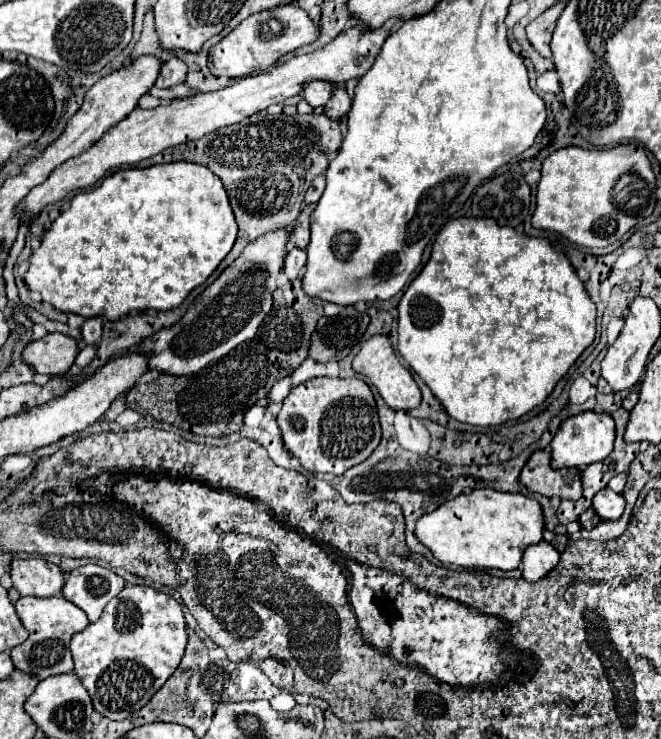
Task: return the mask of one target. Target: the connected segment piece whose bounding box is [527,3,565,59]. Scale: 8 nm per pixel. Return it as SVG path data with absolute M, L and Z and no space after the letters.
M557 3L557 7L551 7L549 11L545 11L543 15L539 15L535 21L531 21L527 25L527 39L531 41L531 45L535 47L535 51L541 57L551 57L551 49L549 49L549 41L555 29L555 23L563 11L565 3Z

